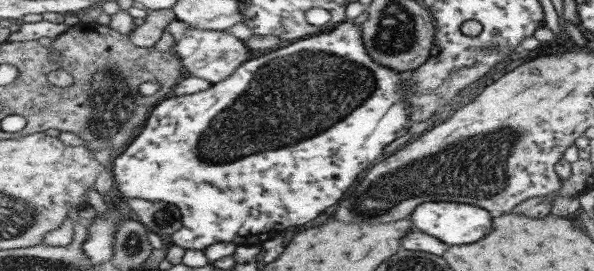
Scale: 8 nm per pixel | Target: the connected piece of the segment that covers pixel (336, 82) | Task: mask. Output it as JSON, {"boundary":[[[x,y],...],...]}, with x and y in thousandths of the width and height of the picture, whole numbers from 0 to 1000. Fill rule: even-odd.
{"boundary":[[[581,85],[562,111],[537,129],[478,159],[468,181],[446,203],[421,218],[391,280],[374,303],[365,303],[354,328],[313,354],[286,354],[266,384],[244,454],[239,491],[219,528],[219,539],[190,590],[190,642],[197,668],[200,708],[215,734],[246,731],[253,745],[290,745],[303,768],[308,834],[291,871],[293,904],[313,919],[343,926],[362,897],[387,893],[397,908],[439,908],[448,886],[478,860],[488,834],[508,834],[525,812],[532,815],[556,760],[569,753],[589,686],[599,672],[599,649],[613,635],[643,554],[687,494],[692,465],[690,376],[684,376],[684,284],[680,266],[657,258],[630,229],[623,192],[616,185],[614,129],[609,96]]]}

